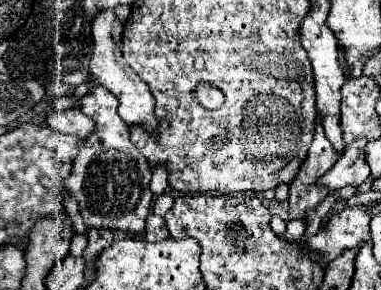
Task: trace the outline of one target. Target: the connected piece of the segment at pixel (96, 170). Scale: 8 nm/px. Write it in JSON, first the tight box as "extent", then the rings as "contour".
{"extent":[64,86,154,234],"contour":[[[98,86],[96,90],[92,90],[88,96],[80,100],[80,110],[90,120],[94,120],[94,132],[92,136],[84,140],[84,144],[80,144],[80,150],[72,162],[72,174],[64,180],[68,194],[76,198],[86,228],[96,226],[96,228],[108,228],[108,230],[122,230],[130,234],[144,234],[144,222],[146,222],[146,216],[150,212],[150,204],[154,198],[154,194],[150,192],[152,170],[148,168],[148,160],[134,158],[134,156],[140,156],[140,152],[130,142],[130,130],[116,112],[118,110],[116,96],[108,92],[104,86]]]}

